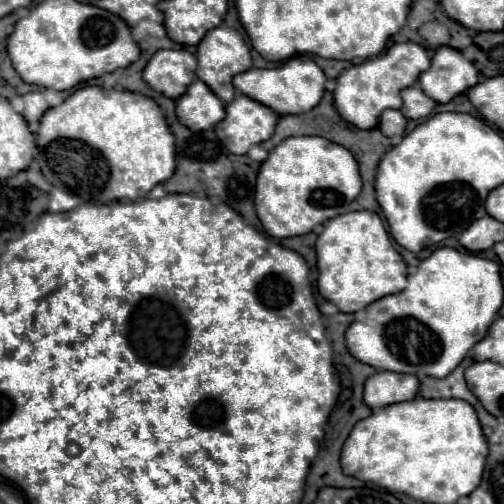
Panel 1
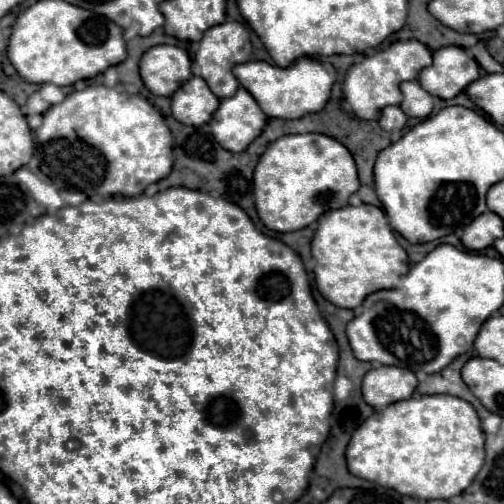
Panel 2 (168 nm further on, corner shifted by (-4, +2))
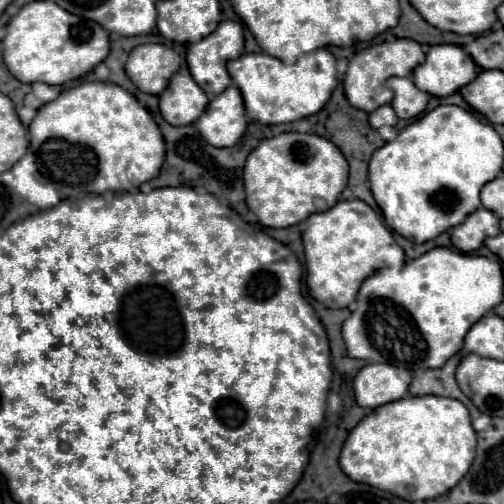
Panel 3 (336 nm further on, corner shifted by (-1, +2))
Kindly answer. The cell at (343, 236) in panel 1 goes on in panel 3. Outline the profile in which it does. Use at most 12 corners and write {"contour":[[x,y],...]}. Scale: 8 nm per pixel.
{"contour":[[363,200],[311,214],[307,286],[347,308],[367,276],[405,254]]}

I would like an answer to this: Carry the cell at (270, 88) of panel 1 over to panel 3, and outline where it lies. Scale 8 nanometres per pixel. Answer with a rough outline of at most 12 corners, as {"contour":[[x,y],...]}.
{"contour":[[327,50],[227,62],[261,124],[319,112],[337,86]]}

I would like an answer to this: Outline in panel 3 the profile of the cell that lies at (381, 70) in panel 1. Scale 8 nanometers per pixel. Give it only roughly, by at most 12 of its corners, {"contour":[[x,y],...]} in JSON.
{"contour":[[415,40],[375,44],[351,58],[343,88],[363,112],[389,104],[391,76],[411,76]]}

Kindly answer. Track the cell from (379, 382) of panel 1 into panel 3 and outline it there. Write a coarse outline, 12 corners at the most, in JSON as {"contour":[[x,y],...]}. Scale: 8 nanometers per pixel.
{"contour":[[367,364],[353,380],[355,400],[377,408],[407,396],[411,372]]}

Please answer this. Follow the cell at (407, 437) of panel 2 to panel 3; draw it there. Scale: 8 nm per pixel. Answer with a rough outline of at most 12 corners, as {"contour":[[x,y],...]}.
{"contour":[[407,396],[349,432],[355,482],[409,502],[475,460],[463,402]]}

